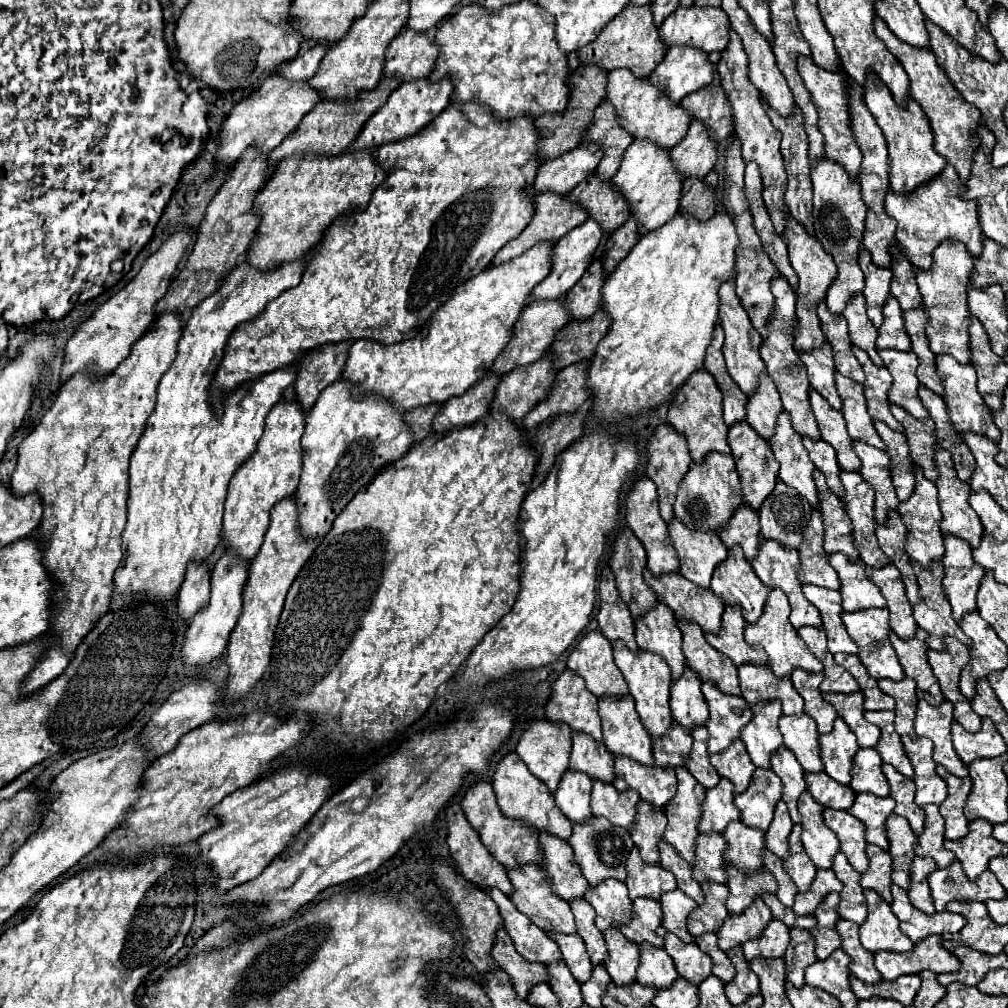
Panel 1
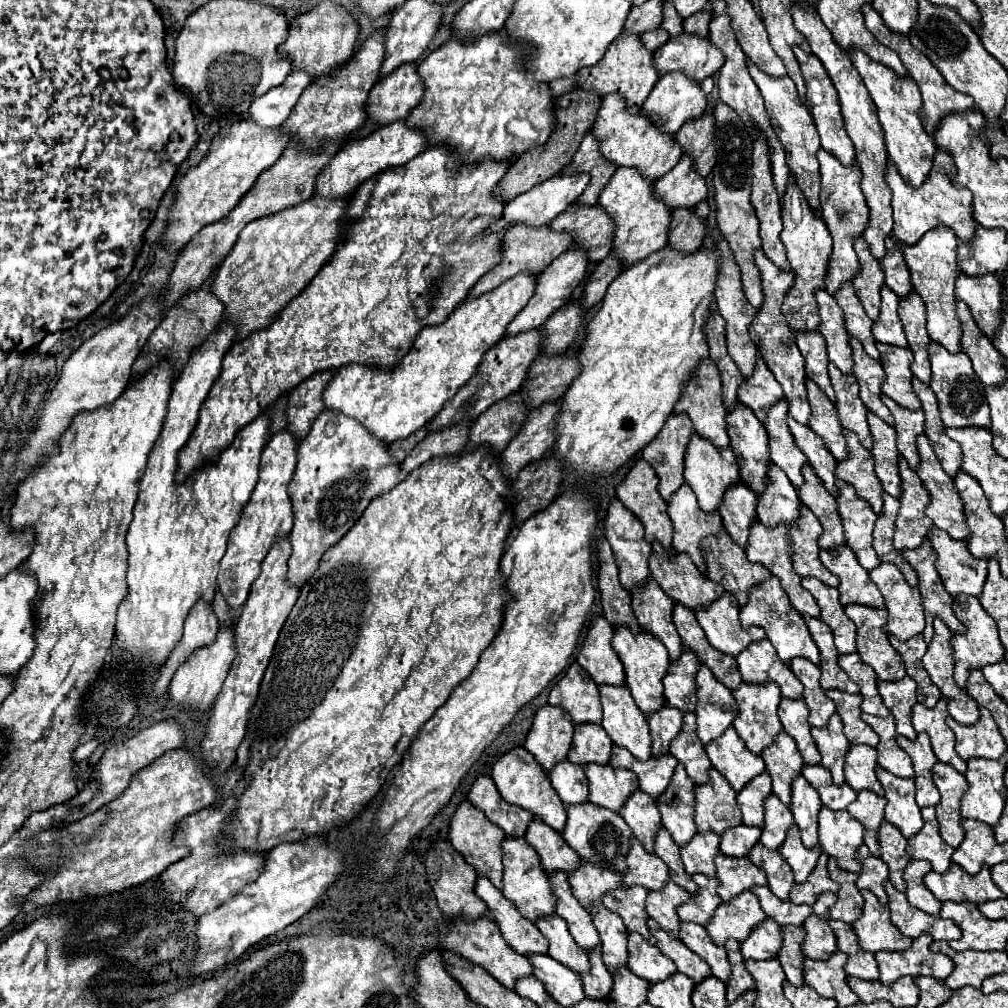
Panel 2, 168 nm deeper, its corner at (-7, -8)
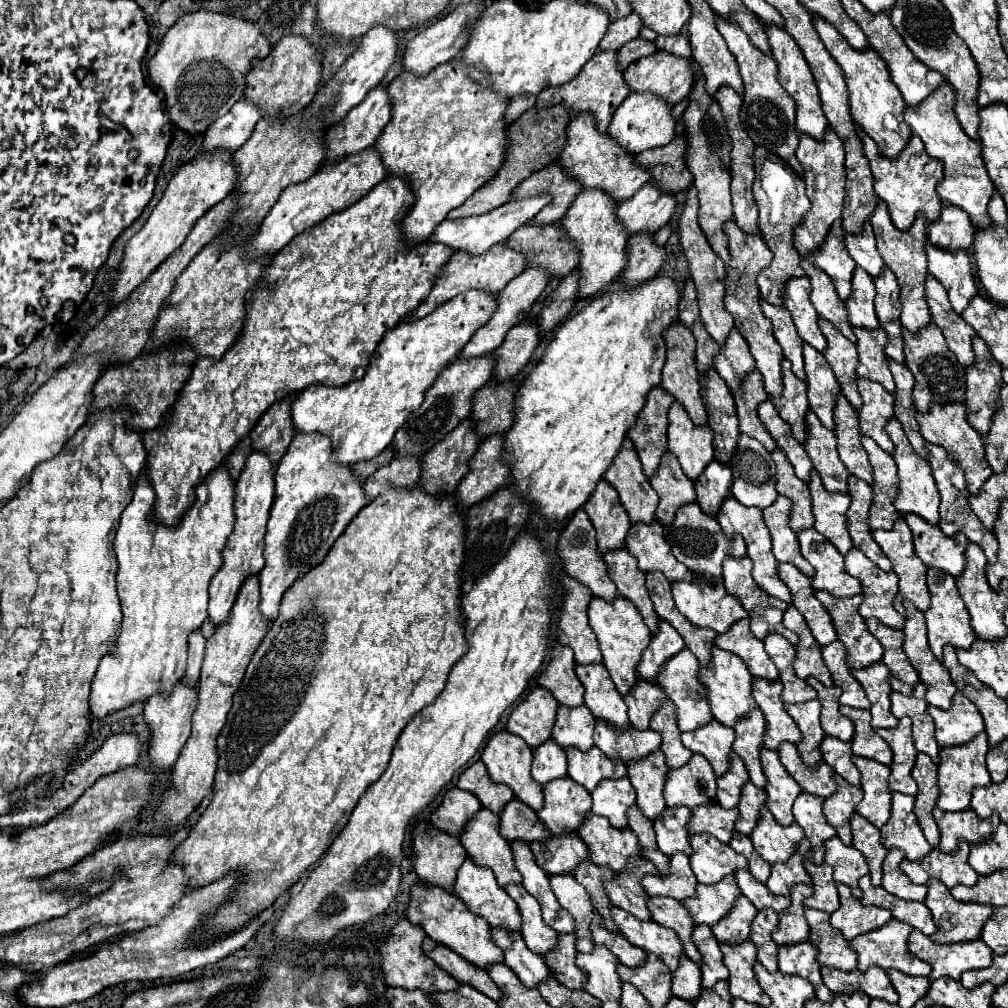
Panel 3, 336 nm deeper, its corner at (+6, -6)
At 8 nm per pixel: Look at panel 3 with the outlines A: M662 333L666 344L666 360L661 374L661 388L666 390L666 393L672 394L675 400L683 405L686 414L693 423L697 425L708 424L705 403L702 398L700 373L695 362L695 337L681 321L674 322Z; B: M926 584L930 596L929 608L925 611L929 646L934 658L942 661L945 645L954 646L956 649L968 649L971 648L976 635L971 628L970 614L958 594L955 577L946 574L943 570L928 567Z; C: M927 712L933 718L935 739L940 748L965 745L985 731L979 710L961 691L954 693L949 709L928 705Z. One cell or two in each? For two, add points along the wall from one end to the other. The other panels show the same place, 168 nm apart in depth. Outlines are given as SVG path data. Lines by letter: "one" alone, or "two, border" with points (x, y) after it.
A: one
B: one
C: one

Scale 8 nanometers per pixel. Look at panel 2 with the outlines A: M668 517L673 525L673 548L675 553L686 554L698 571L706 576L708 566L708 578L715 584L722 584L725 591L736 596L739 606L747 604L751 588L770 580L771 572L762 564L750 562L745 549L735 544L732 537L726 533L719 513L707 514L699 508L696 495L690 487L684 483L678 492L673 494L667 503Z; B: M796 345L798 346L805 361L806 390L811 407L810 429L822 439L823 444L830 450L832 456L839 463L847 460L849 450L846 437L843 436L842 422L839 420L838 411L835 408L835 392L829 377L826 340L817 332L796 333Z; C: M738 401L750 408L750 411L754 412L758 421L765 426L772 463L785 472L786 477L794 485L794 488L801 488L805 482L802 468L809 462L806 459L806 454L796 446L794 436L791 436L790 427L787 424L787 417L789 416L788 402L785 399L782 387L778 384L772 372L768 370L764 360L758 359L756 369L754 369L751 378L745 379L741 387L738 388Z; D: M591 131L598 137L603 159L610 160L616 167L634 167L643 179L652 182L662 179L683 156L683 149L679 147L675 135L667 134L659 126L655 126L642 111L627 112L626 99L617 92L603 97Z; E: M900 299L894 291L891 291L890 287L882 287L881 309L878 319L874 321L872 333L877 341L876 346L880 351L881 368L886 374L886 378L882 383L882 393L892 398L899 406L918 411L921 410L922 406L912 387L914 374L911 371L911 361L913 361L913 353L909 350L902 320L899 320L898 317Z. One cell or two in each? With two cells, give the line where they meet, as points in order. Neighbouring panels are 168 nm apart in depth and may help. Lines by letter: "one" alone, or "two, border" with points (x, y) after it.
A: two, border (724, 531), (716, 536), (709, 536), (701, 544), (705, 554), (706, 565)
B: two, border (807, 379), (811, 379), (834, 403)
C: two, border (784, 399), (780, 399), (769, 408), (763, 424)
D: one
E: two, border (877, 343), (895, 344), (898, 347), (908, 348)

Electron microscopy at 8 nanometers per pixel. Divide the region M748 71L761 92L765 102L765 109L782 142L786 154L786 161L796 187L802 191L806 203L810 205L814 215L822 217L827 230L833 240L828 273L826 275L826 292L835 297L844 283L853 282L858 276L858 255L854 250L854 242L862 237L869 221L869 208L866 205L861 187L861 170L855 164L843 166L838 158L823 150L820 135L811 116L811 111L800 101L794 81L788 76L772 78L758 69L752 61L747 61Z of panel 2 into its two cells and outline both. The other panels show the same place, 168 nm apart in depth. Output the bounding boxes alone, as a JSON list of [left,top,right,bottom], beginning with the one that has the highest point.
[[747,61,821,217],[817,147,869,297]]

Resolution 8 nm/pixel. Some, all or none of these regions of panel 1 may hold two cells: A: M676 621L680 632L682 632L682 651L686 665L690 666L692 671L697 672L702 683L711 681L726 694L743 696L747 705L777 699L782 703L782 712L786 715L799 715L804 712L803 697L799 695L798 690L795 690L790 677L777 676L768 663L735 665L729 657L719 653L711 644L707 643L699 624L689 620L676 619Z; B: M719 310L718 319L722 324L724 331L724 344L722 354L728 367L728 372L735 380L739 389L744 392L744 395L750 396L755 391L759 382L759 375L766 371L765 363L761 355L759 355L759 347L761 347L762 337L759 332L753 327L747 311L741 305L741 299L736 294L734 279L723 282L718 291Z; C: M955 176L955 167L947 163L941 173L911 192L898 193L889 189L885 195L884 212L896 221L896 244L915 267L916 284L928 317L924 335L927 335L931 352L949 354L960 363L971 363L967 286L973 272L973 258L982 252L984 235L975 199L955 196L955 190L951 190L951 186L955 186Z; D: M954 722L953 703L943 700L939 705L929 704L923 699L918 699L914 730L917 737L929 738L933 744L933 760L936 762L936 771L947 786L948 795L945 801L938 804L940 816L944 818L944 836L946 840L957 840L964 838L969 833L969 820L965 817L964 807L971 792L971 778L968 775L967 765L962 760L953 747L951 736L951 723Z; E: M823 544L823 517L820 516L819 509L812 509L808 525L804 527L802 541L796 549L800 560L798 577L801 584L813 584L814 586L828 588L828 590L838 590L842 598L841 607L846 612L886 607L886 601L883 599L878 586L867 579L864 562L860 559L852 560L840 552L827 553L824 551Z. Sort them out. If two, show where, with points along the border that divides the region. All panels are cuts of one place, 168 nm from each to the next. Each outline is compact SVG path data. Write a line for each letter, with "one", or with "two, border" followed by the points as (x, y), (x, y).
A: two, border (738, 665), (736, 670), (740, 695)
B: one
C: two, border (974, 256), (961, 242), (950, 238), (944, 239), (929, 253), (930, 266), (915, 268)
D: two, border (936, 765), (942, 765), (959, 777), (968, 775)
E: two, border (828, 553), (826, 561), (837, 574), (840, 583), (838, 590)

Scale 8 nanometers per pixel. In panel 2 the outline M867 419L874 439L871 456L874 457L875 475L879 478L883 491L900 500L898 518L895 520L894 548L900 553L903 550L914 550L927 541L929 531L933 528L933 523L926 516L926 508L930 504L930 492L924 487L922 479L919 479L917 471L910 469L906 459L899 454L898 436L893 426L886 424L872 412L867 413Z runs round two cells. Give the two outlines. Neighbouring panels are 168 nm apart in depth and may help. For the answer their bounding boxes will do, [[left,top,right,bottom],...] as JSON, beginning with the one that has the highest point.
[[867,412,902,498],[893,457,933,553]]

